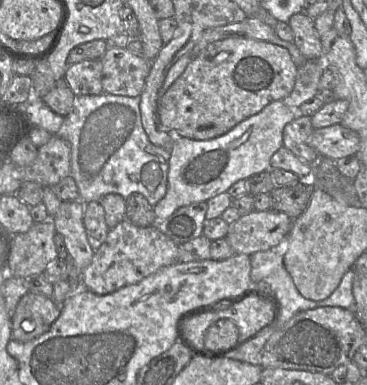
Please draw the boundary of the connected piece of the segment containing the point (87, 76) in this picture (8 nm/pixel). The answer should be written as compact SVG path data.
M84 60L68 65L63 78L75 96L103 93L100 60Z

